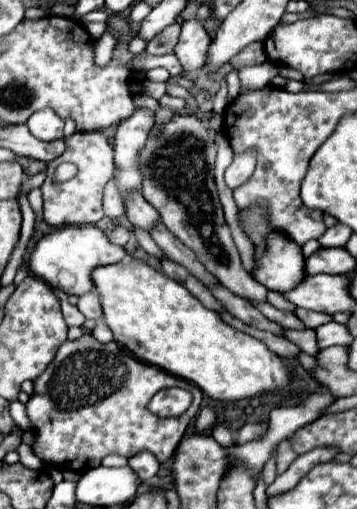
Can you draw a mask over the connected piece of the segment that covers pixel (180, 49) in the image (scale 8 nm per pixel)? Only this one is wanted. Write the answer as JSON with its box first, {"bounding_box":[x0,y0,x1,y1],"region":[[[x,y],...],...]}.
{"bounding_box":[175,21,209,73],"region":[[[183,21],[179,43],[175,45],[175,55],[183,65],[183,73],[193,73],[205,65],[205,55],[209,49],[209,35],[201,21]]]}

